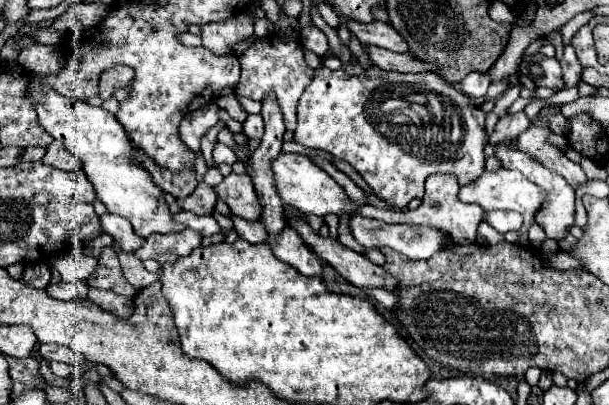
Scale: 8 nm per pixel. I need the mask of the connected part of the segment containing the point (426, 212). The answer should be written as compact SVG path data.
M429 175L425 187L427 189L425 189L425 195L421 199L423 203L415 211L403 213L403 211L389 211L389 209L377 209L377 207L371 207L371 205L363 205L359 215L381 219L381 221L387 221L387 223L417 223L417 225L425 223L425 225L431 225L431 227L447 231L451 241L457 243L457 245L475 243L477 227L483 221L485 211L479 205L467 205L467 203L461 203L457 199L457 193L459 193L457 179L453 175Z

